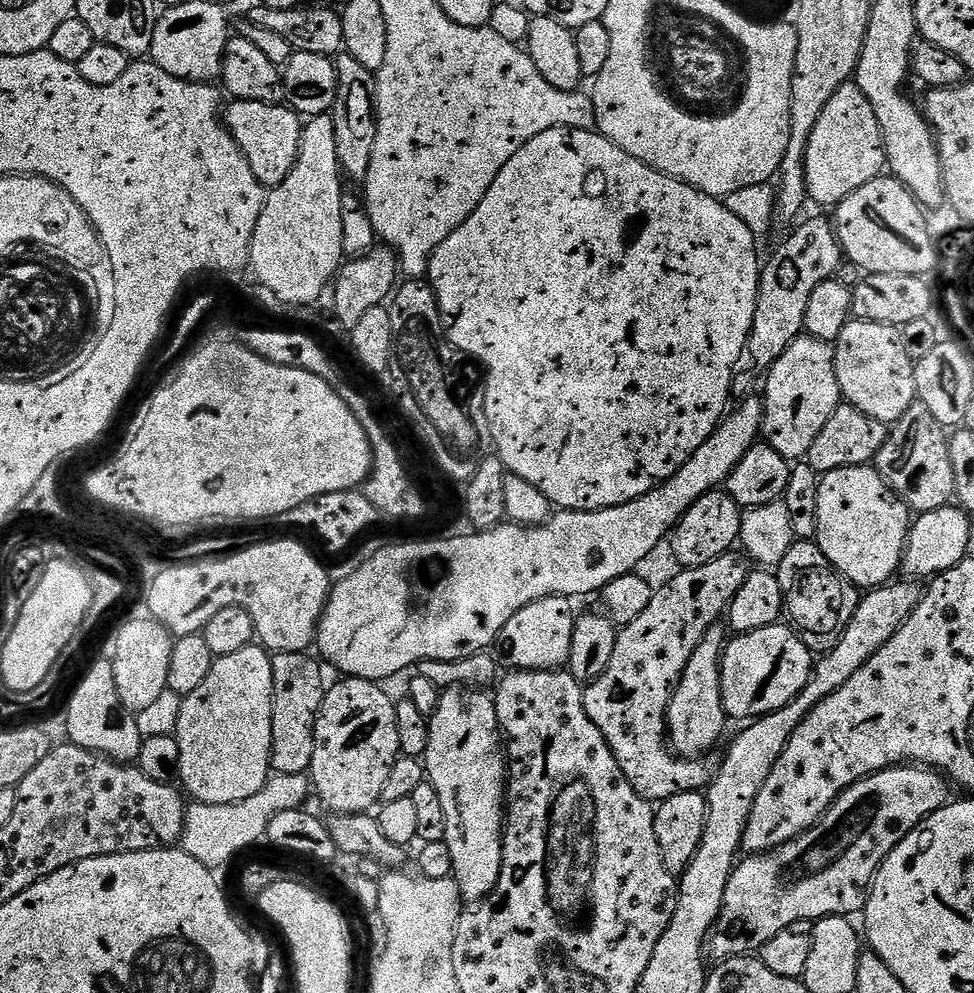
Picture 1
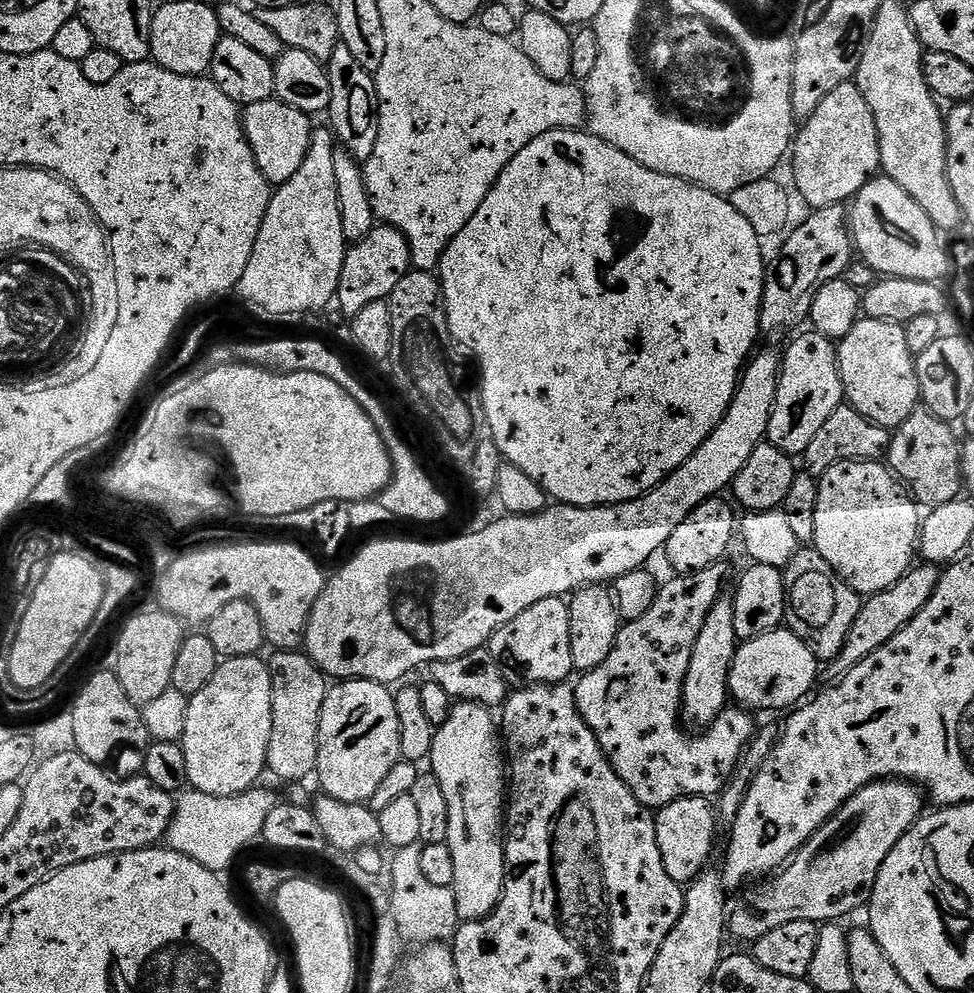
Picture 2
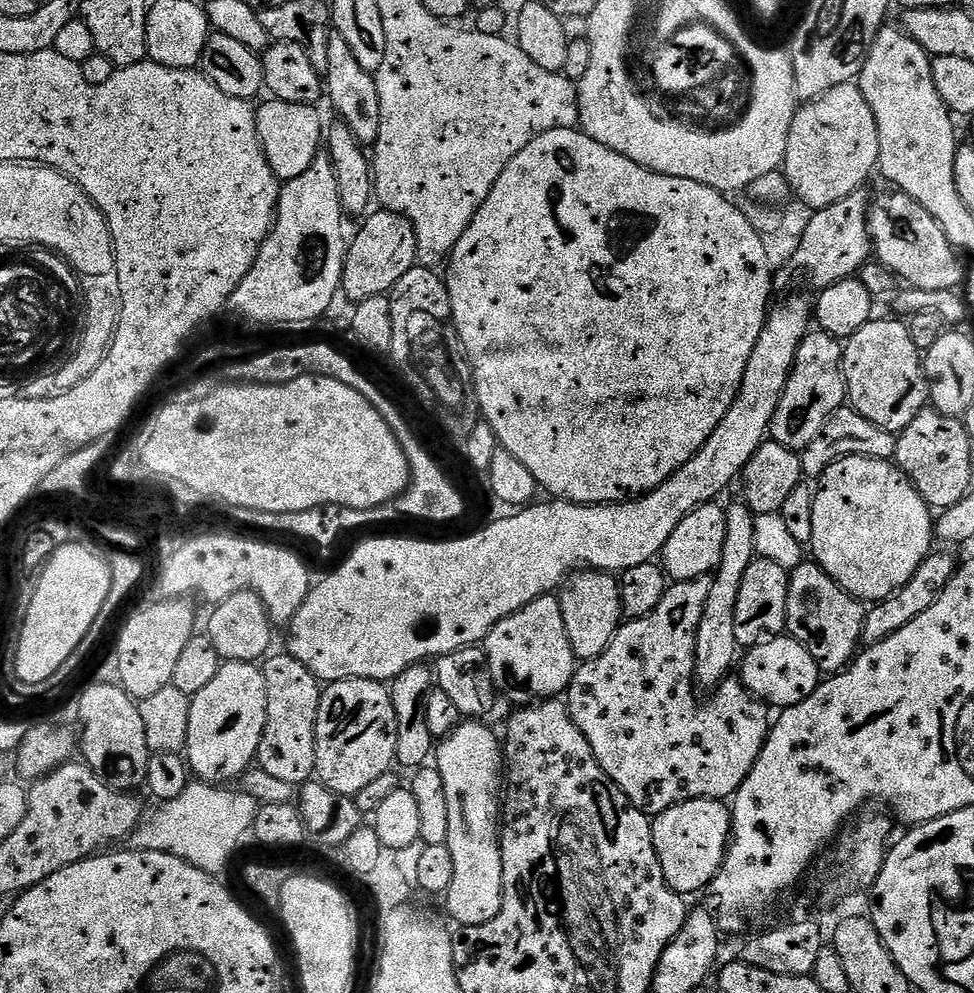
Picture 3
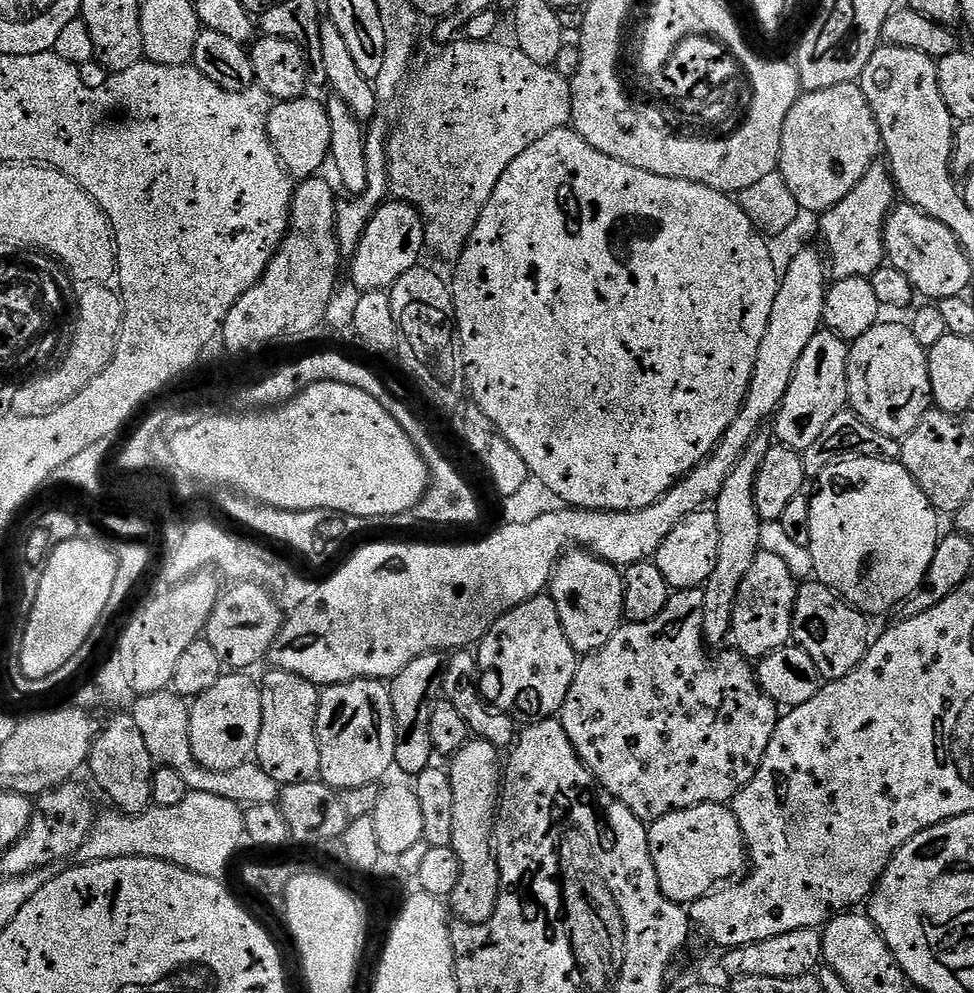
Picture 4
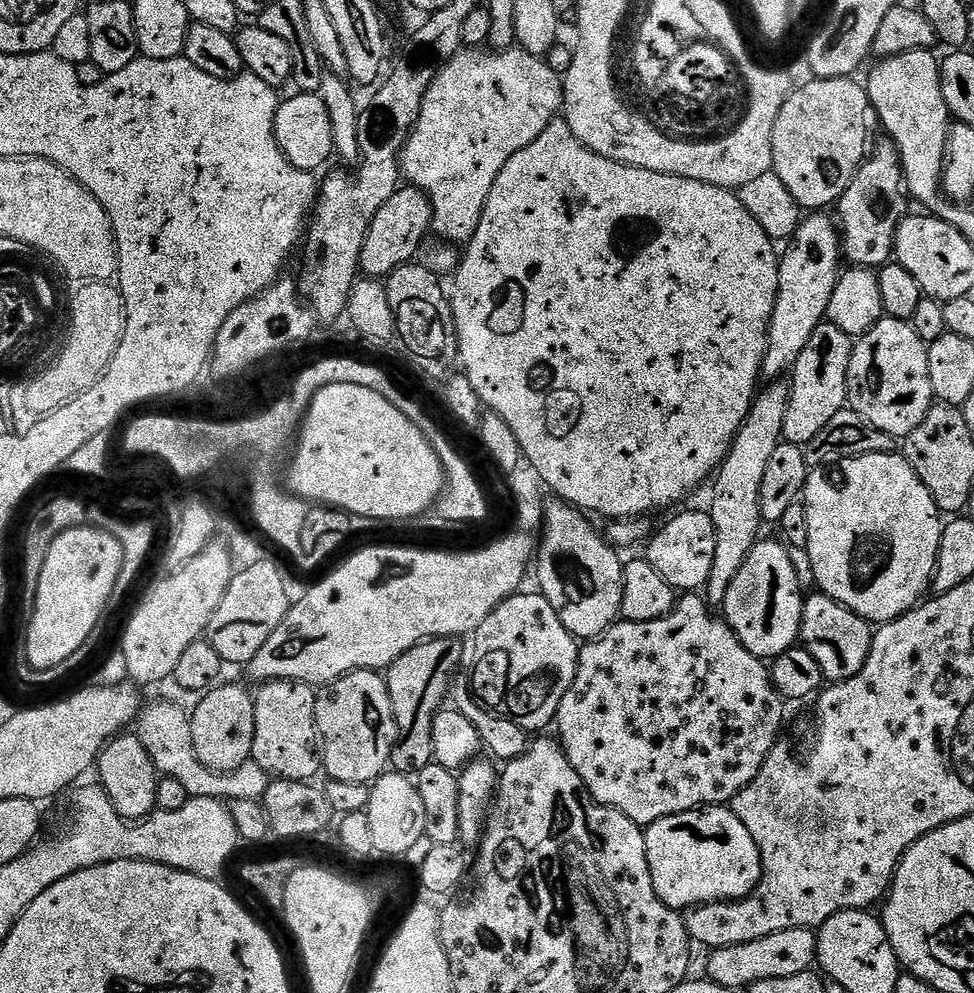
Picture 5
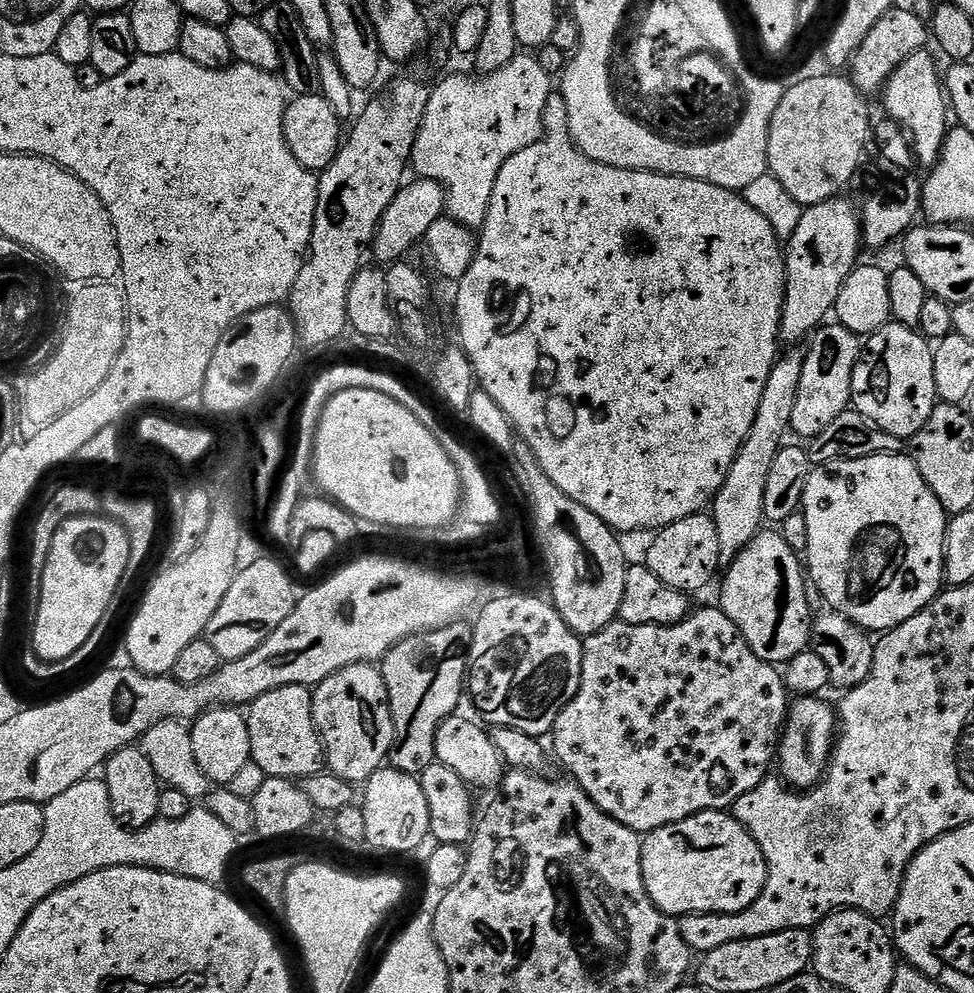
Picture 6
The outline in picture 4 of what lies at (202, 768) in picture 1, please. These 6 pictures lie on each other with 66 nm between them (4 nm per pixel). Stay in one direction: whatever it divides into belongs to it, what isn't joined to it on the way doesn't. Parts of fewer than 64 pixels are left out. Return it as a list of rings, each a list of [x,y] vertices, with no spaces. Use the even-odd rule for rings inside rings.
[[[240,670],[222,674],[191,701],[188,737],[194,758],[212,772],[239,768],[255,753],[258,730],[262,730],[262,698],[259,683]]]

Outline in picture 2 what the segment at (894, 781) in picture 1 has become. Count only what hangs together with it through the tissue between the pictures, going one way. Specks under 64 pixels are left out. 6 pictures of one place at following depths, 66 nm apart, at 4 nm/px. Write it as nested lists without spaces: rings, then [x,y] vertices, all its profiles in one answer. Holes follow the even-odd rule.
[[[876,780],[867,784],[815,832],[779,872],[741,891],[733,904],[731,901],[726,916],[727,931],[740,940],[754,942],[762,938],[762,934],[786,926],[786,922],[840,922],[843,916],[859,908],[861,911],[872,896],[886,854],[890,854],[921,819],[924,800],[926,804],[925,793],[905,780]]]

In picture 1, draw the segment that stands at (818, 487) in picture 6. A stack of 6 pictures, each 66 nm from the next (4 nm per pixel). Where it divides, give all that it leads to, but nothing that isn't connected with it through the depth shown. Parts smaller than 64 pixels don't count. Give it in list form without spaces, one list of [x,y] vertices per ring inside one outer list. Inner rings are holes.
[[[859,462],[821,475],[819,481],[814,542],[826,554],[828,563],[860,590],[889,583],[902,568],[910,527],[908,505],[889,488],[875,467],[863,468]]]

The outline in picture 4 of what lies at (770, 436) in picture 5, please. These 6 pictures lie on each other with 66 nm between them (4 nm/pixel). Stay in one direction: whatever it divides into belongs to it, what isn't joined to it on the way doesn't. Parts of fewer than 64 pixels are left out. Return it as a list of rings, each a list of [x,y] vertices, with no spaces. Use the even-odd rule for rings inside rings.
[[[764,434],[757,435],[748,445],[743,458],[736,463],[734,470],[726,478],[722,490],[716,495],[714,511],[718,518],[718,562],[704,585],[702,598],[702,630],[704,643],[708,646],[720,644],[729,639],[732,630],[734,602],[738,590],[754,562],[756,553],[761,551],[759,532],[762,519],[754,502],[754,482],[760,469],[762,458],[770,447],[770,441]]]

